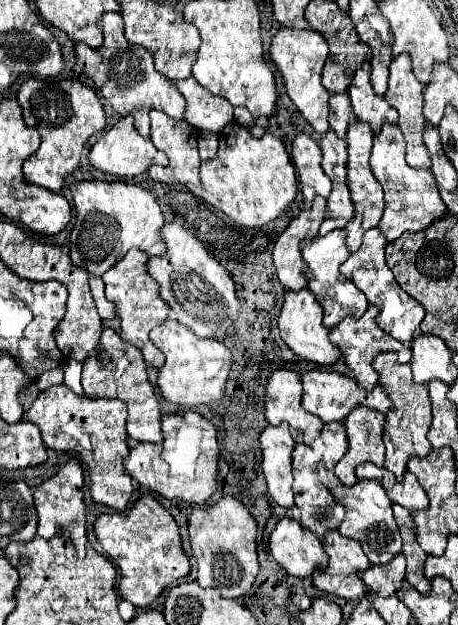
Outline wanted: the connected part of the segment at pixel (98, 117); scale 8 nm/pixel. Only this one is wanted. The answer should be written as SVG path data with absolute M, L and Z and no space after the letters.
M33 76L23 80L17 100L23 108L25 124L37 128L41 134L41 146L23 162L23 174L27 182L59 192L65 176L77 168L85 142L105 128L103 104L95 90L79 80L41 80Z

